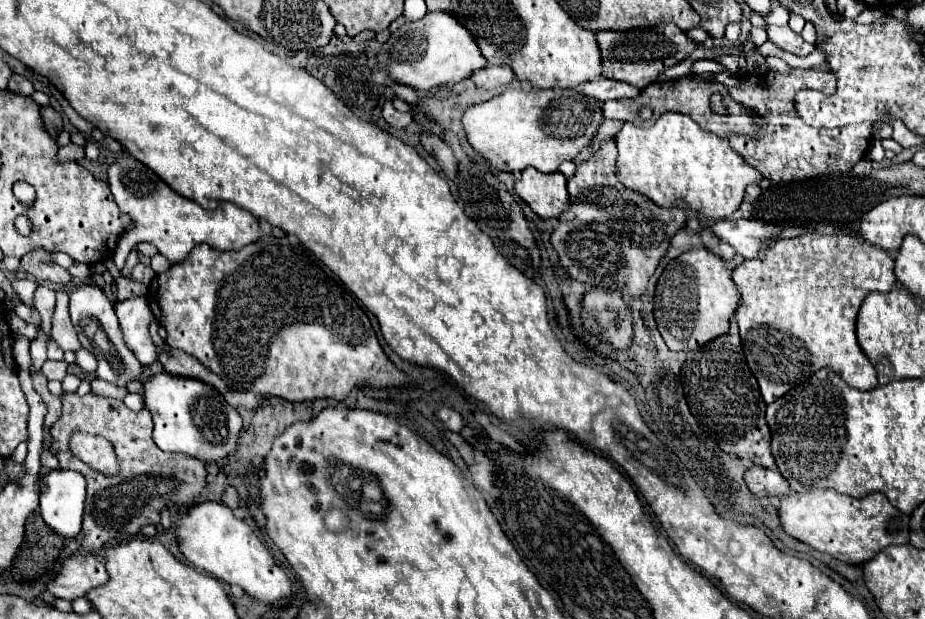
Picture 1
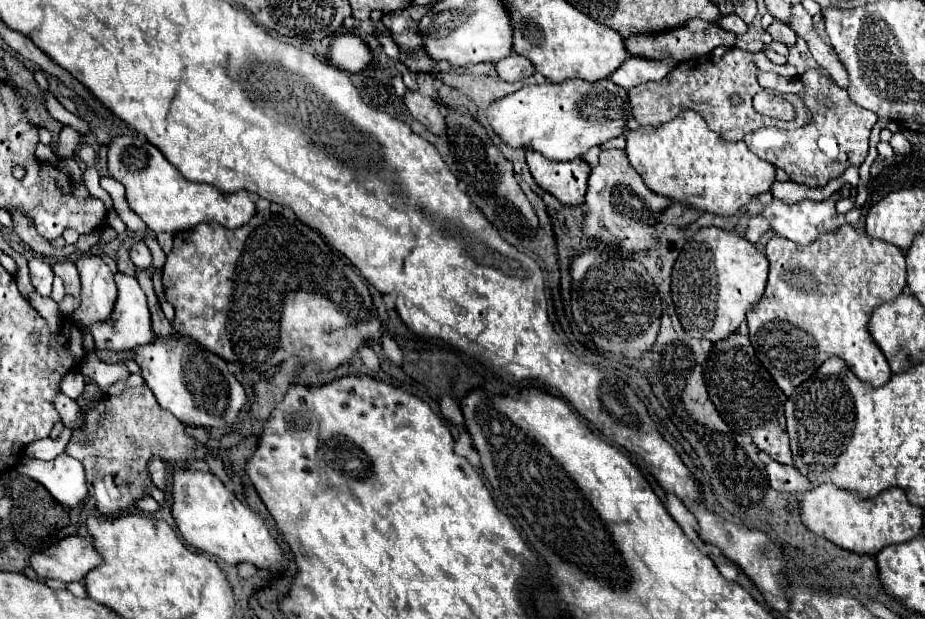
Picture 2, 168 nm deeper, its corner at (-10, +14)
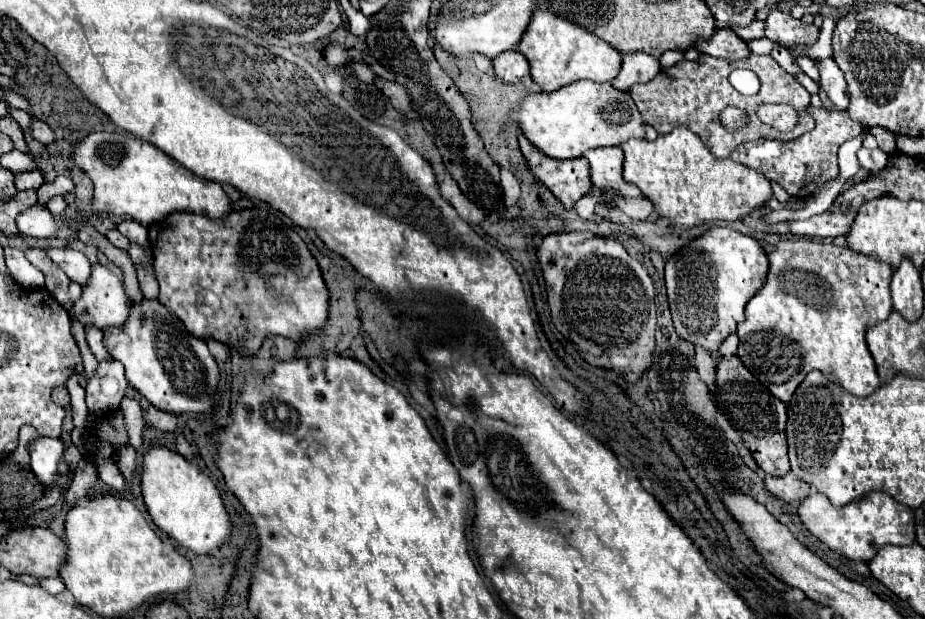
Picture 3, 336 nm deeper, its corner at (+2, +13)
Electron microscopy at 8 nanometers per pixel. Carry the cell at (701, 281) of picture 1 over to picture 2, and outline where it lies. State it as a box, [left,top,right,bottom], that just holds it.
[671,227,769,341]

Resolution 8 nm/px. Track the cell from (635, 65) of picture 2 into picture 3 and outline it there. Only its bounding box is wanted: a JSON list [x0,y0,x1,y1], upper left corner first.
[613,52,661,92]

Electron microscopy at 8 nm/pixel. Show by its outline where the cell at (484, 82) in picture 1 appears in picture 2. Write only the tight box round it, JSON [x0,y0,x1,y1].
[497,53,535,83]

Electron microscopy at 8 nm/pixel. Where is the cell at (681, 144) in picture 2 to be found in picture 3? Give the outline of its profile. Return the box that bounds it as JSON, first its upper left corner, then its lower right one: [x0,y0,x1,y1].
[621,126,773,228]

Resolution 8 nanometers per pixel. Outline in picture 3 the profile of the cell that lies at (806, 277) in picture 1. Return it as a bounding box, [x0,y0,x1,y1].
[737,238,893,402]

